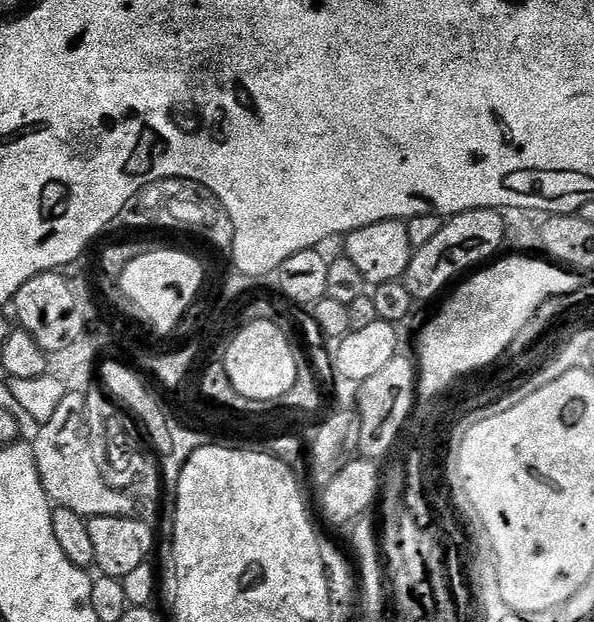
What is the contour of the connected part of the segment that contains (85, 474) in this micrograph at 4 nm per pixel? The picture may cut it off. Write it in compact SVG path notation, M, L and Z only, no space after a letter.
M76 389L66 390L59 409L55 409L55 417L40 424L36 430L37 440L31 443L33 456L43 489L57 507L65 507L86 517L117 517L117 511L129 511L129 507L133 507L125 495L109 491L109 487L101 483L101 475L97 475L97 463L93 463L93 455L89 455L89 447L85 447L85 439L81 439L81 399L77 399Z

